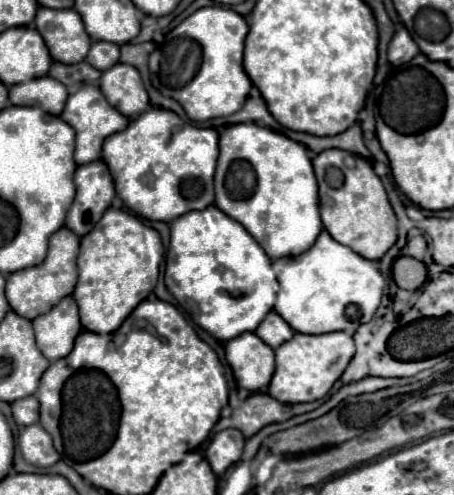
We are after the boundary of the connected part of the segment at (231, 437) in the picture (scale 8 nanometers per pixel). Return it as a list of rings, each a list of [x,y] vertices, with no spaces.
[[[226,428],[210,440],[206,448],[206,458],[212,464],[212,470],[218,476],[222,476],[228,468],[232,468],[232,464],[240,460],[242,448],[244,448],[242,432],[236,428]]]

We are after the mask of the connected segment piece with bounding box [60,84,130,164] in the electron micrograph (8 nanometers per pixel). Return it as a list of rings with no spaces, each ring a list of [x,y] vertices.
[[[82,84],[74,94],[70,94],[60,118],[72,124],[72,128],[76,130],[76,152],[74,152],[76,164],[88,164],[92,160],[98,160],[104,138],[108,138],[114,132],[124,130],[130,122],[124,114],[112,108],[112,104],[108,104],[108,100],[104,98],[104,94],[100,92],[96,84]]]

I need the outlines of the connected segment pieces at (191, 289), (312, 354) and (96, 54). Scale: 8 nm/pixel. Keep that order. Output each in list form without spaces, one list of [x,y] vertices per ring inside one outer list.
[[[214,204],[200,212],[186,212],[178,216],[170,226],[170,248],[166,254],[166,274],[164,282],[178,304],[190,314],[190,318],[210,332],[218,340],[230,340],[244,332],[254,332],[264,320],[264,316],[278,308],[278,290],[280,282],[272,268],[272,262],[266,252],[256,244],[256,240],[244,230],[244,226],[230,216],[224,216]]]
[[[296,332],[292,340],[276,348],[276,372],[270,380],[268,394],[284,404],[314,402],[324,398],[332,384],[342,376],[354,356],[354,340],[346,332],[328,332],[320,336]]]
[[[94,42],[86,62],[92,64],[96,70],[108,70],[112,68],[112,64],[116,64],[120,58],[120,48],[116,44],[108,44],[108,42]]]

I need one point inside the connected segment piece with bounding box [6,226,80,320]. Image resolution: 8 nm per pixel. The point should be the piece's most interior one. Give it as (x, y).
(31, 291)

